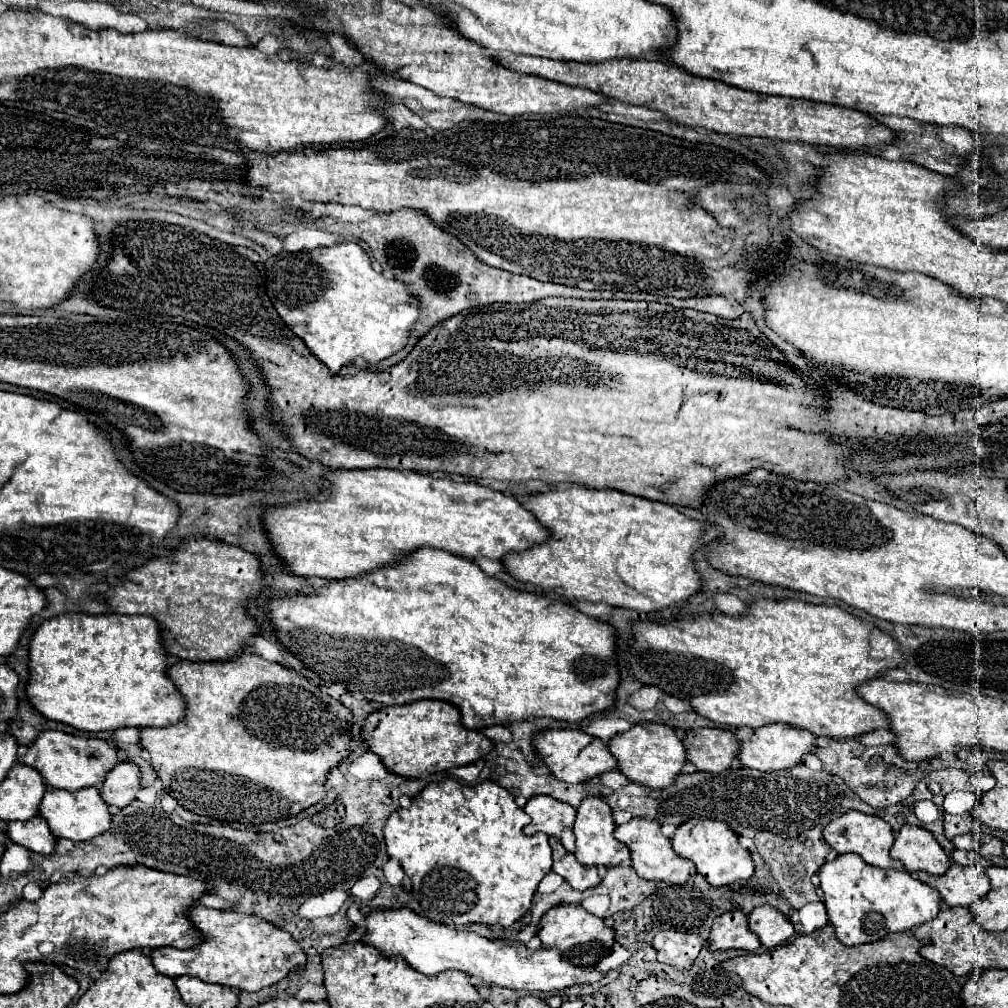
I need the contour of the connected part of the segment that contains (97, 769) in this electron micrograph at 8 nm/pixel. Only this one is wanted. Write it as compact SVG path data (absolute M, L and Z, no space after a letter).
M42 731L36 737L36 741L28 747L28 753L22 757L22 763L38 769L48 785L56 789L76 791L84 787L100 787L108 771L112 771L118 765L116 753L118 747L104 739L70 735L62 731Z

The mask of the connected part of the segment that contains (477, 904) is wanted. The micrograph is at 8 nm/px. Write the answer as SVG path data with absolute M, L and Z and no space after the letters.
M444 779L442 783L430 783L412 799L408 809L394 811L386 821L384 839L388 855L400 861L412 883L412 895L428 919L444 925L484 923L510 927L528 913L538 883L552 869L548 835L524 835L522 827L528 823L530 817L498 783L484 781L468 787L458 781Z

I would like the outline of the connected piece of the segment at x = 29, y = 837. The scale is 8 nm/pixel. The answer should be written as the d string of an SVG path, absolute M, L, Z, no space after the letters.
M36 815L30 821L10 821L6 835L10 837L12 843L24 845L30 851L36 853L54 853L56 849L56 837L52 835L46 819L42 819L40 815Z

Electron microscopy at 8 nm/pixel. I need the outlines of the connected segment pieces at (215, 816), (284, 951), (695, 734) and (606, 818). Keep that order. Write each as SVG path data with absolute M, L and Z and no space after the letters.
M244 653L242 657L236 657L230 663L192 663L192 661L180 661L176 665L172 665L168 669L168 675L172 677L172 681L178 685L178 689L182 691L184 699L188 701L188 709L186 709L186 717L172 727L162 727L162 729L142 729L140 737L142 737L142 747L150 753L150 761L152 767L156 771L156 775L162 779L164 789L178 801L178 803L204 803L202 805L202 813L200 815L210 815L210 825L230 825L234 829L242 829L242 831L276 831L276 827L270 827L270 803L272 805L272 813L276 815L276 819L272 821L280 821L280 819L288 819L288 817L296 817L300 811L316 805L318 801L322 801L326 797L326 777L328 773L338 767L352 751L348 749L348 727L352 725L352 711L346 709L338 699L330 697L328 693L324 693L318 685L314 685L312 681L308 681L306 677L302 677L300 673L286 669L280 663L272 663L266 661L254 653Z
M198 905L188 911L188 919L202 933L202 943L192 949L162 947L154 949L150 955L156 971L166 977L176 979L180 975L192 975L206 983L228 985L242 991L260 991L284 979L296 965L306 963L306 955L290 933L254 915L216 911Z
M692 729L684 737L688 761L706 773L722 773L730 769L740 751L740 741L726 729Z
M588 797L578 807L578 817L574 823L574 835L576 835L576 859L582 865L604 865L604 867L616 867L622 865L626 859L630 859L630 849L614 839L614 819L612 809L608 803L604 803L598 797Z

